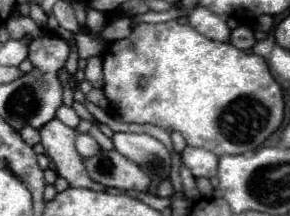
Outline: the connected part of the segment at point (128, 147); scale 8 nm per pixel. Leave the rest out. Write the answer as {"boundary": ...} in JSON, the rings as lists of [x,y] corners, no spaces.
{"boundary":[[[118,132],[118,134],[114,134],[112,142],[120,154],[124,154],[132,162],[136,162],[148,174],[154,174],[160,180],[170,178],[172,158],[160,140],[156,140],[148,134],[122,134],[122,132]]]}

